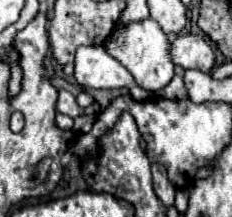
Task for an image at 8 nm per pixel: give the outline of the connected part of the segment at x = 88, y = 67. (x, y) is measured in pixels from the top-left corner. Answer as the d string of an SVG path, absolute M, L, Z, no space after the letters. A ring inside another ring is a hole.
M81 47L75 55L75 81L89 89L127 89L136 101L148 101L154 94L139 87L131 73L103 47Z

